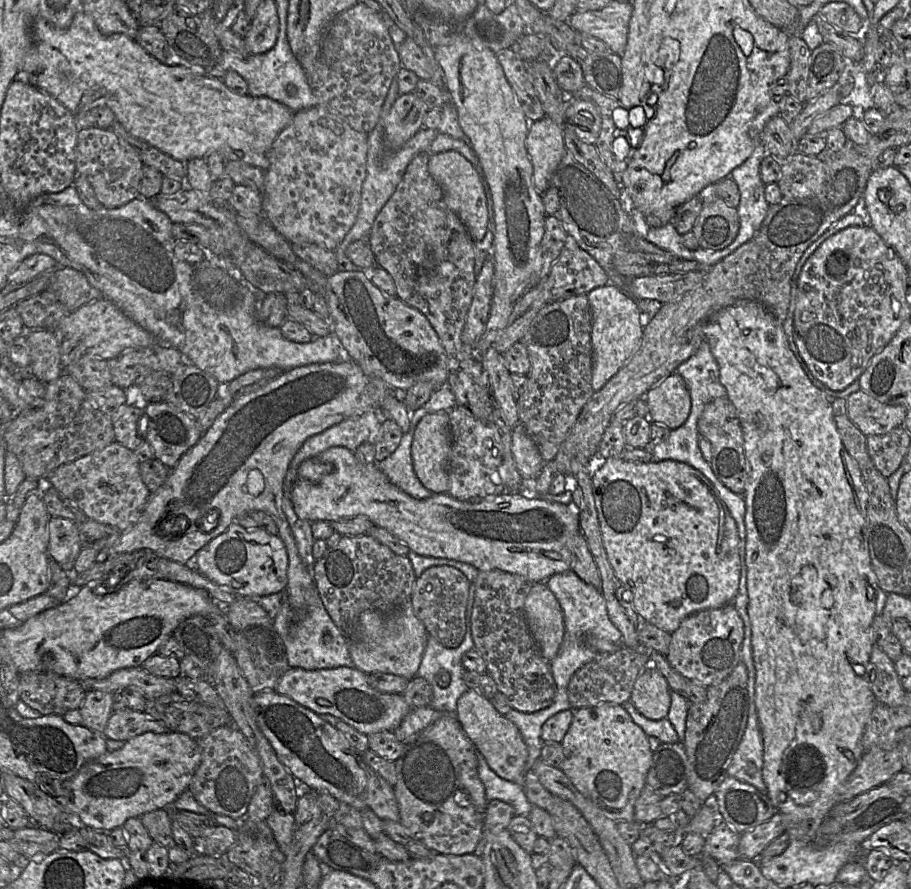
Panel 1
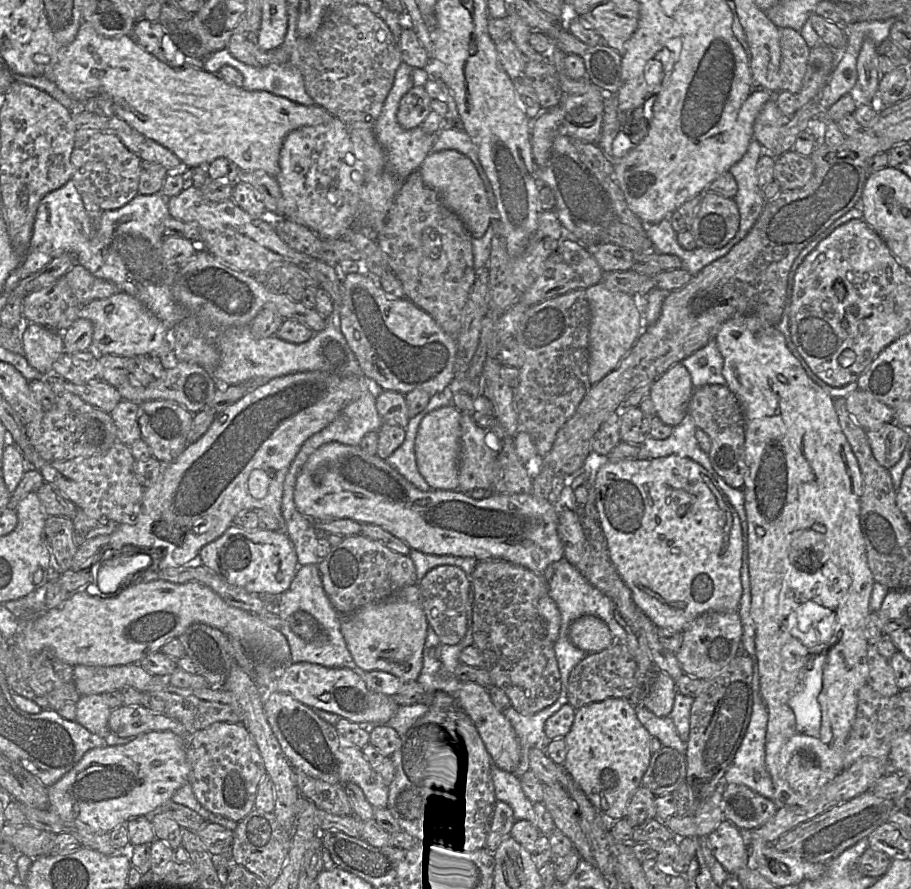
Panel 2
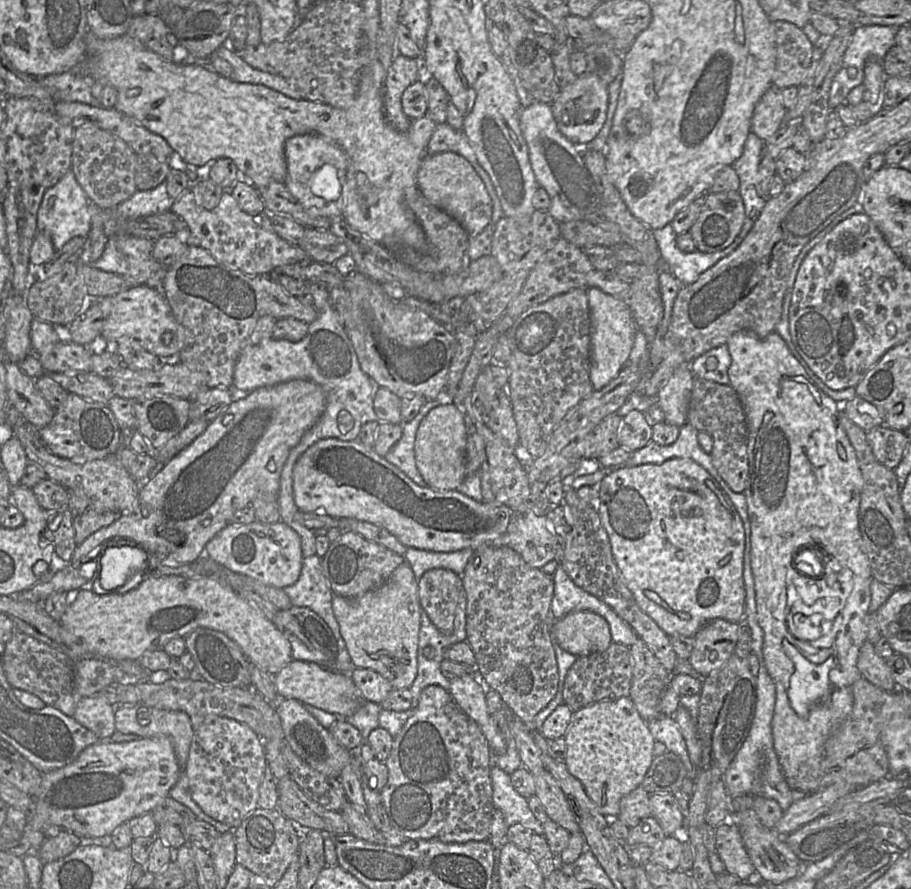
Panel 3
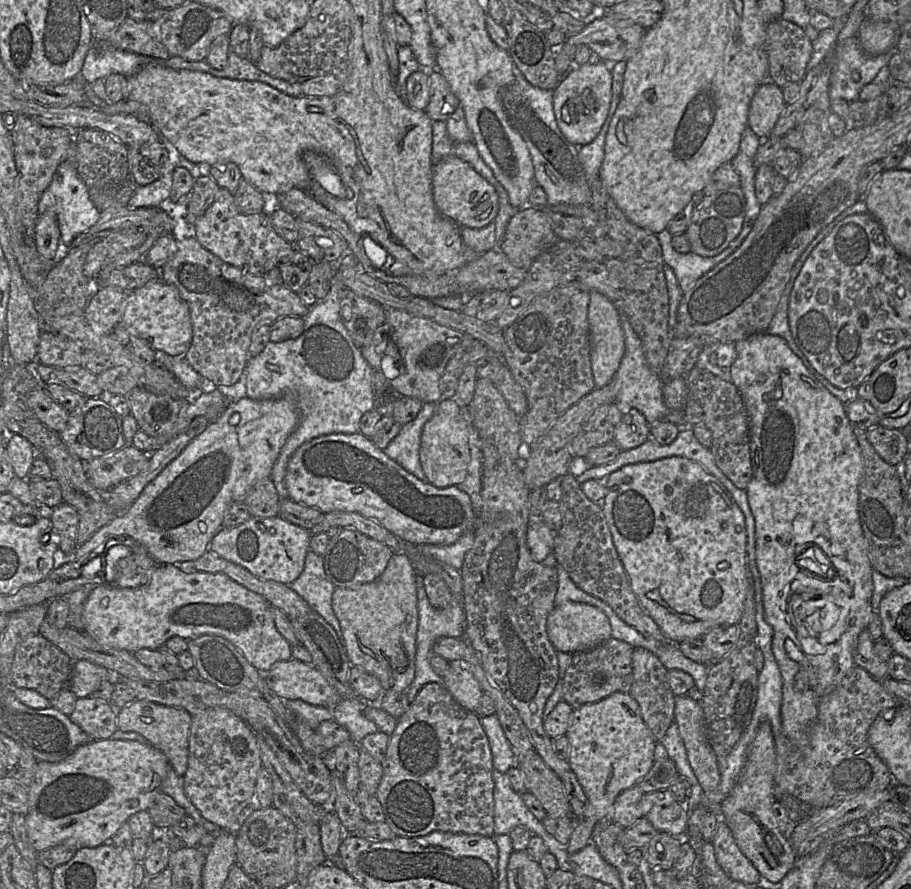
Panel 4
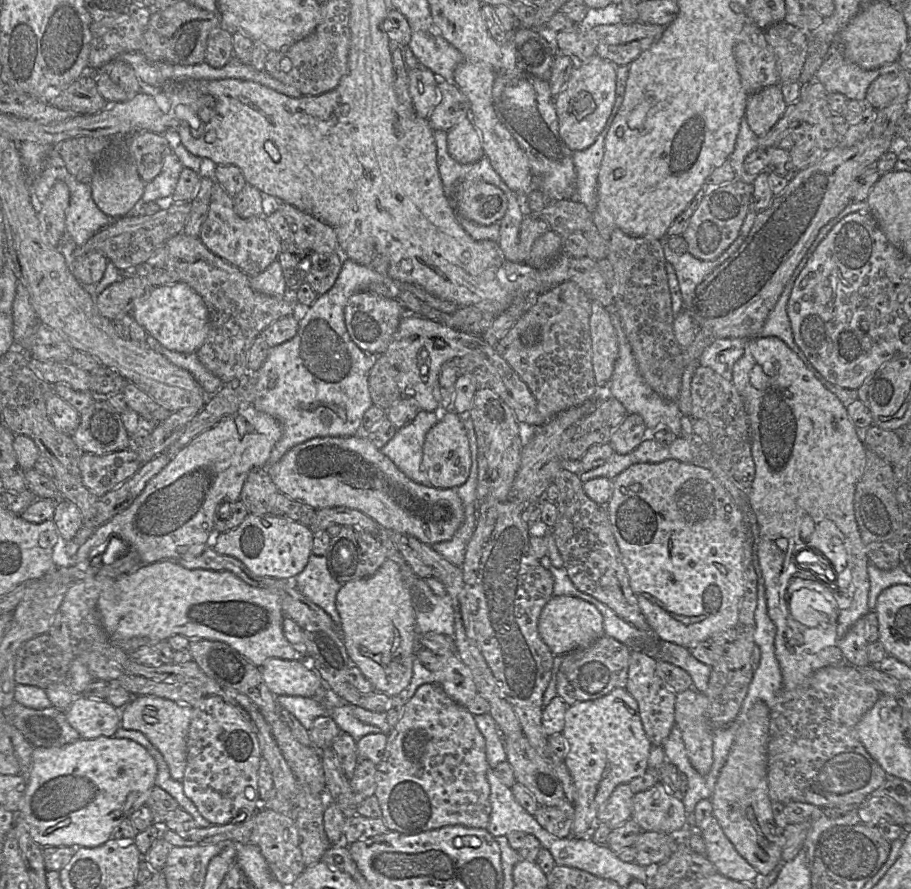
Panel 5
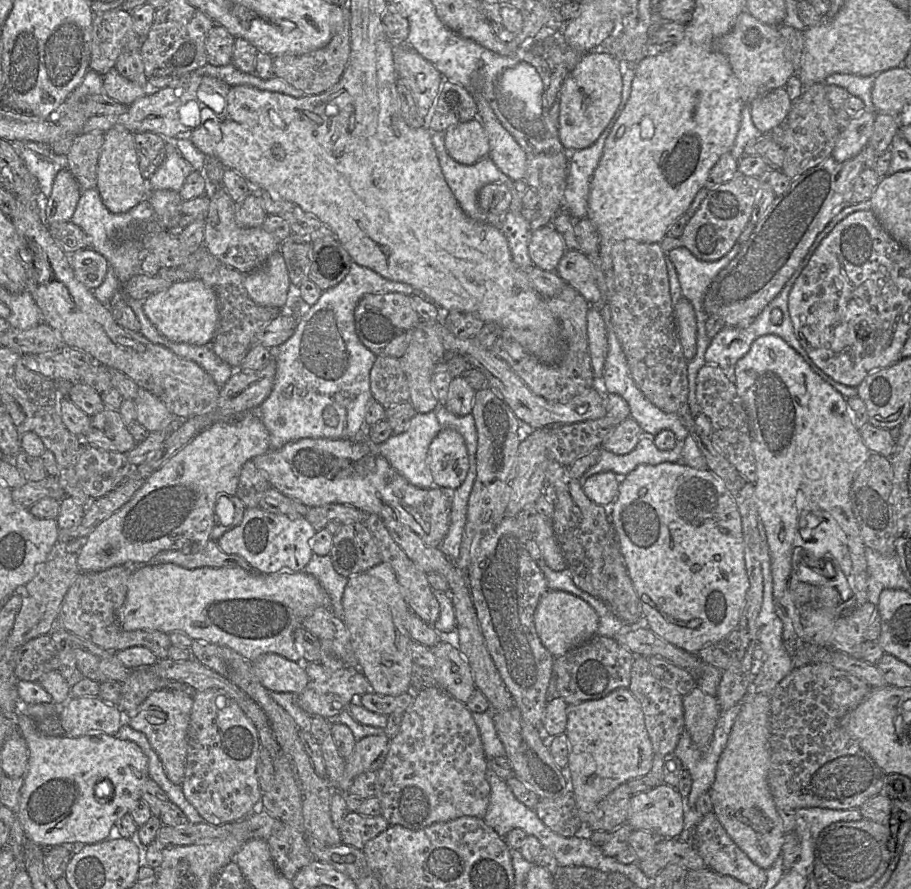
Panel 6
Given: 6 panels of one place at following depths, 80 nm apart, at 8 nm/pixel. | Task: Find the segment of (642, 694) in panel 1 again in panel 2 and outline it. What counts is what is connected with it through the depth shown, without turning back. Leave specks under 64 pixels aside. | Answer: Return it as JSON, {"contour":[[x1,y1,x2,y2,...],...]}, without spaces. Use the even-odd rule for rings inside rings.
{"contour":[[656,669,653,681,643,698,642,705,658,717,666,717,672,711,677,693,675,680]]}

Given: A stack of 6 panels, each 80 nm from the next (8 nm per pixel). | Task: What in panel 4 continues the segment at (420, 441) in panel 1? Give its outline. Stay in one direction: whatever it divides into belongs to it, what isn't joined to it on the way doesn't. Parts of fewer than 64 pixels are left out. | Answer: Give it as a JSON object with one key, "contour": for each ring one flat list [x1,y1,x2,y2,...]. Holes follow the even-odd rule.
{"contour":[[441,399,421,433,420,464,427,482,437,488,460,485,466,478,470,462,470,420,454,399]]}

